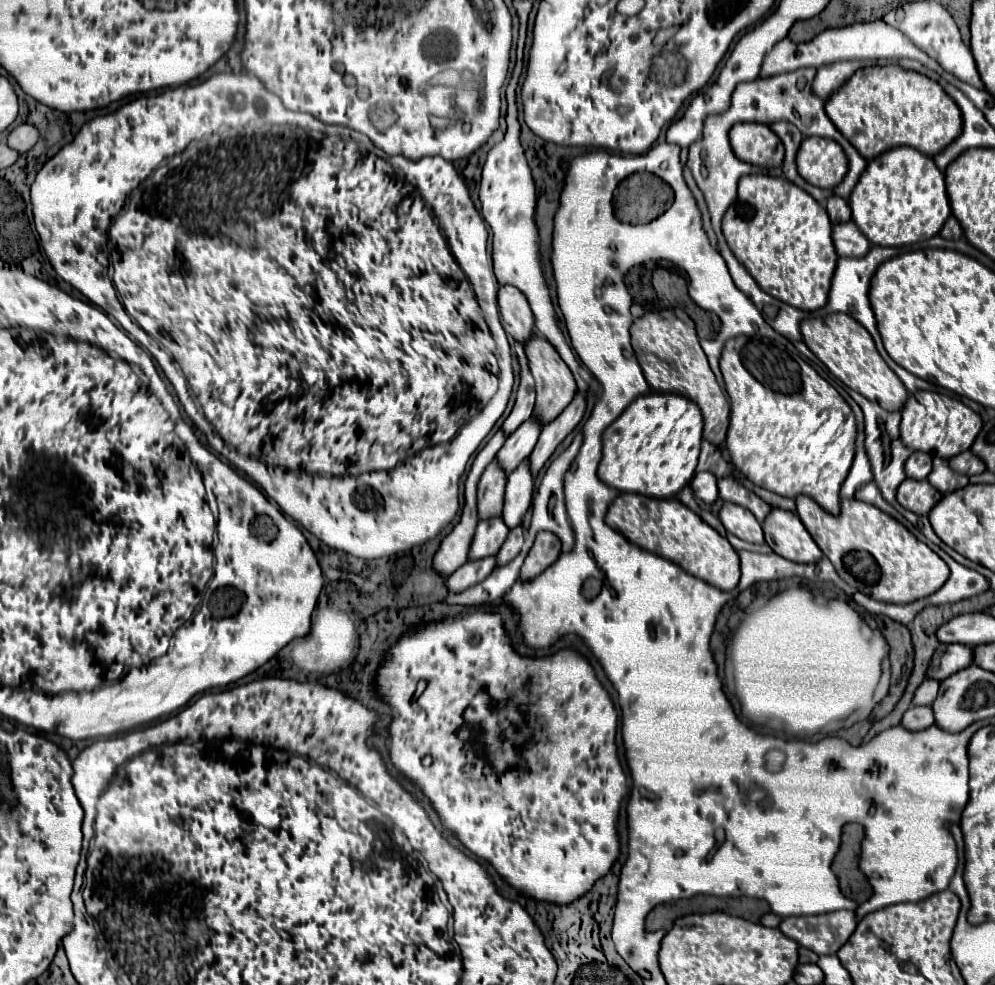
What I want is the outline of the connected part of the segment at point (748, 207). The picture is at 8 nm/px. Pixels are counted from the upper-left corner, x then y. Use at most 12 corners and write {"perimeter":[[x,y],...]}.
{"perimeter":[[742,176],[722,232],[764,292],[828,302],[828,212],[796,184]]}

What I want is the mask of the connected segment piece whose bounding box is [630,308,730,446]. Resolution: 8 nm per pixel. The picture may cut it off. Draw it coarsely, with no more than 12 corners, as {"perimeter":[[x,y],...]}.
{"perimeter":[[682,308],[630,326],[650,390],[692,398],[722,446],[730,406]]}

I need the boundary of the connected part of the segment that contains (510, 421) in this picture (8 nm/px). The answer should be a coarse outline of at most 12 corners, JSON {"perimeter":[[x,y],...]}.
{"perimeter":[[522,344],[516,346],[520,386],[502,430],[512,434],[534,412],[534,378]]}

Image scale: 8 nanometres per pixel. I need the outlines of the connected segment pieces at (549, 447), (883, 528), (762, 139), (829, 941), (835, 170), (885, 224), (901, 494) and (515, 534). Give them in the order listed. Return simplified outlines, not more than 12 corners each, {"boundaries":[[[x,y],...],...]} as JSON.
{"boundaries":[[[580,392],[572,404],[542,426],[530,454],[534,476],[556,446],[578,426],[586,400]],[[856,498],[796,514],[840,578],[910,604],[950,576],[904,524]],[[734,124],[734,154],[776,166],[780,138],[766,124]],[[856,912],[790,916],[780,932],[818,956],[836,954]],[[804,138],[796,156],[800,176],[836,188],[848,172],[840,144]],[[908,146],[870,160],[848,202],[876,246],[940,232],[944,174]],[[906,478],[898,488],[898,502],[928,514],[942,494],[928,480]],[[512,528],[500,552],[498,564],[506,564],[520,552],[524,528]]]}

